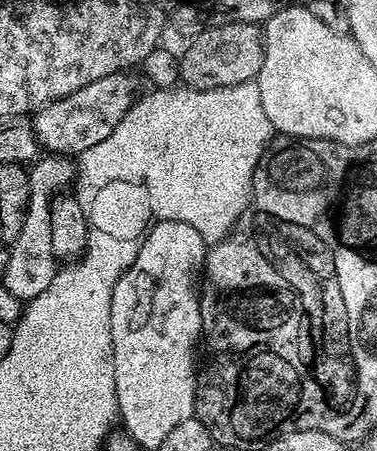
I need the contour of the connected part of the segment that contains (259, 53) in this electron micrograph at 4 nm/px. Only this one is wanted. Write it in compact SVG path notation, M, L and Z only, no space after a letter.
M224 21L221 27L197 30L188 48L178 59L178 79L183 86L194 89L218 89L251 83L262 69L264 45L262 31L255 23Z

